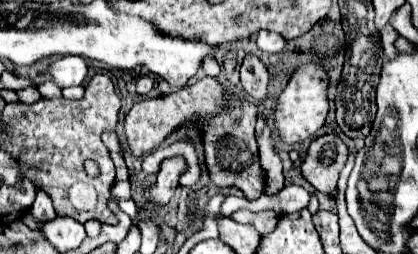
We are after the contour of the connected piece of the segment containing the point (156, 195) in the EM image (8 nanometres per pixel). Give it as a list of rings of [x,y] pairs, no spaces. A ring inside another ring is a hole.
[[[182,155],[164,159],[162,165],[160,165],[160,171],[158,171],[156,185],[150,191],[150,197],[146,197],[146,201],[148,203],[154,201],[154,203],[160,203],[160,205],[166,205],[170,201],[170,197],[174,195],[176,187],[180,185],[180,177],[184,175],[186,167],[188,165],[186,165],[186,159]]]

